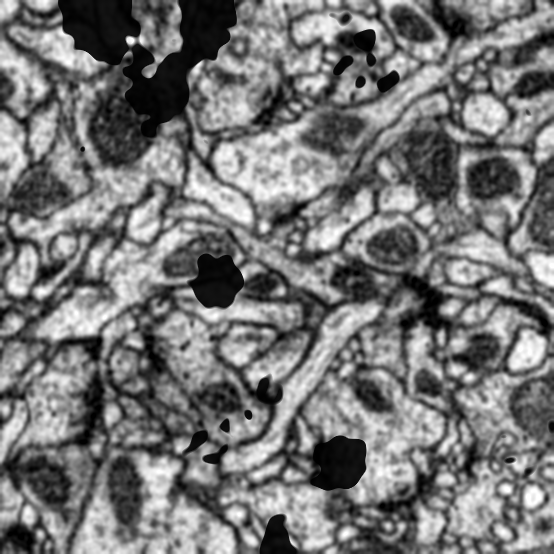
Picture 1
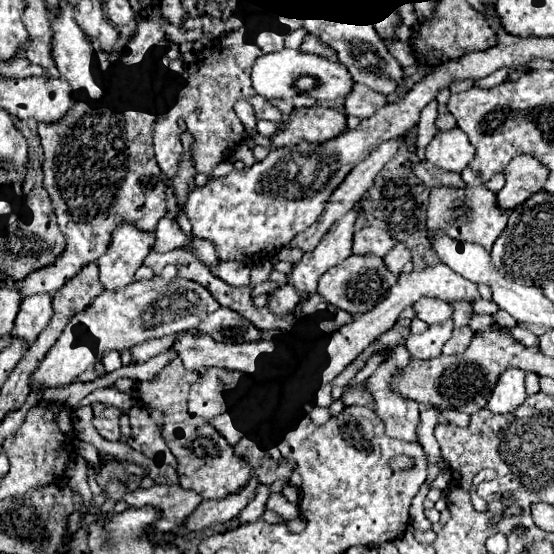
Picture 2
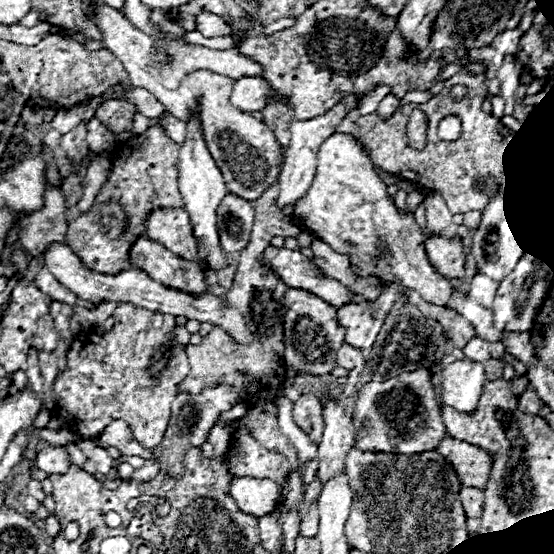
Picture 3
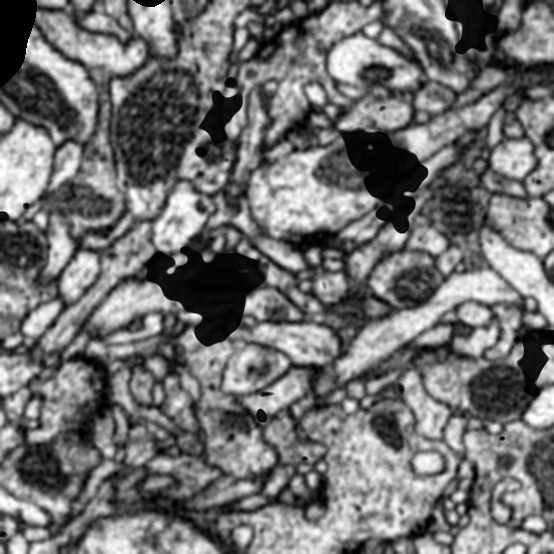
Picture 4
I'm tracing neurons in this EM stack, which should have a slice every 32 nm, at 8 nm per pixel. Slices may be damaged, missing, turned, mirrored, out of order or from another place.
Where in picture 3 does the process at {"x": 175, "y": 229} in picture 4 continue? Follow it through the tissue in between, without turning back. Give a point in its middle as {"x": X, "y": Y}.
{"x": 250, "y": 95}

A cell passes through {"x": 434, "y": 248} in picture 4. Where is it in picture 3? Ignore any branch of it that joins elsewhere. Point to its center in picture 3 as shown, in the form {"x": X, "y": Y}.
{"x": 360, "y": 327}

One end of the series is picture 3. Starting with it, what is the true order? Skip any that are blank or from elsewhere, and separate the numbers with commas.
3, 1, 2, 4

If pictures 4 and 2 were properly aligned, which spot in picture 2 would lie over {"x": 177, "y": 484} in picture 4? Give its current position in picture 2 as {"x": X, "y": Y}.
{"x": 154, "y": 516}

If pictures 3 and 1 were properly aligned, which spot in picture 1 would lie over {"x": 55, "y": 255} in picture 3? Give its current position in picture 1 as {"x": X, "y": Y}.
{"x": 235, "y": 461}

